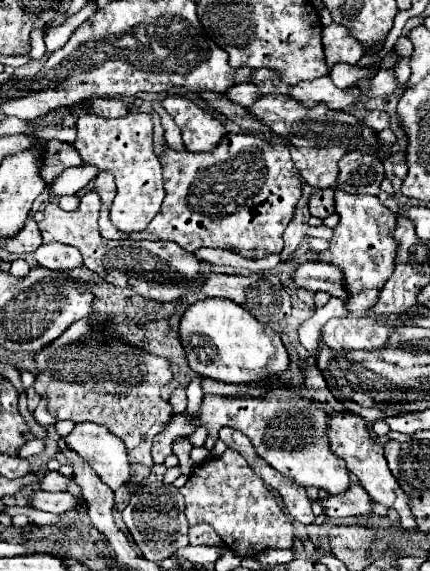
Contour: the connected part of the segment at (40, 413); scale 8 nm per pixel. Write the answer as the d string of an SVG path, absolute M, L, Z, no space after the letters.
M42 400L40 404L38 404L38 408L34 410L34 418L38 420L38 424L42 424L42 426L50 426L50 424L56 424L56 420L46 412L46 402Z

